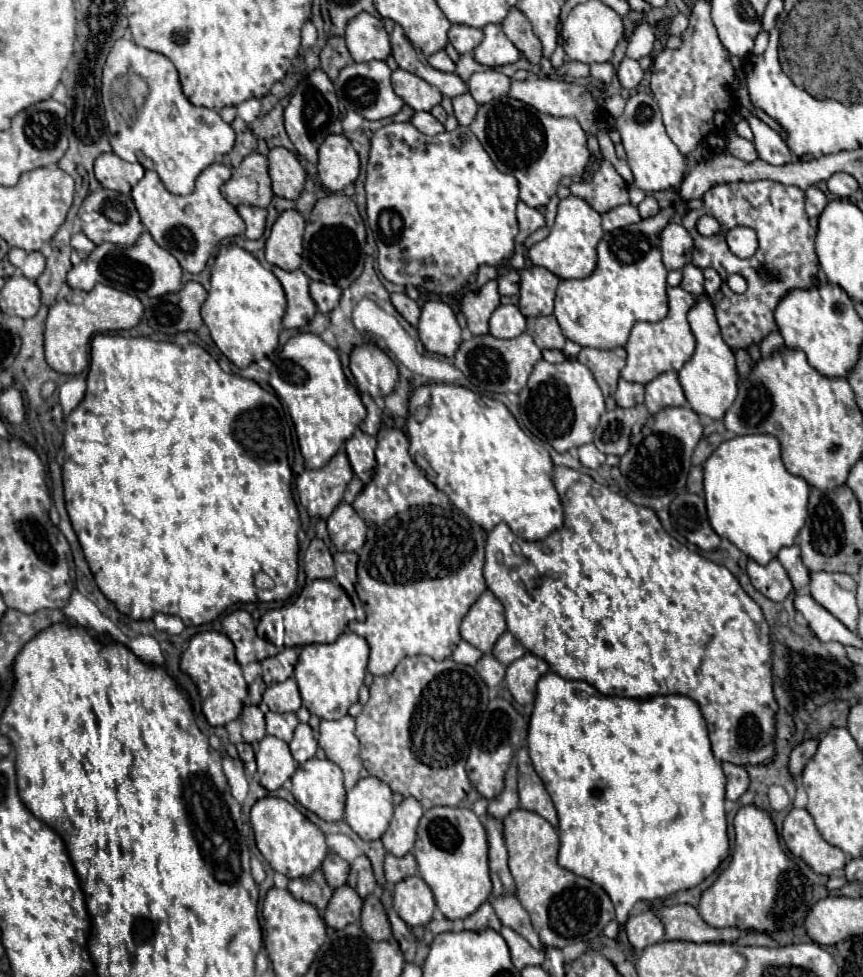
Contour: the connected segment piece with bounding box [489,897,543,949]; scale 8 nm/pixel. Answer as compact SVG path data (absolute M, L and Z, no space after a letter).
M491 897L489 903L493 905L493 909L495 909L495 913L497 913L497 917L503 925L517 931L535 949L543 949L543 945L539 941L539 935L531 927L531 919L529 919L527 911L523 909L523 905L519 903L517 897Z

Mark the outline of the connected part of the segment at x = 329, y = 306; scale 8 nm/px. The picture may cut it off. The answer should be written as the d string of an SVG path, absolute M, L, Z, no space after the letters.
M311 281L309 291L311 291L311 297L317 303L317 309L321 313L329 313L329 311L335 309L335 305L337 305L337 291L339 291L339 299L341 299L341 287L337 289L335 285Z

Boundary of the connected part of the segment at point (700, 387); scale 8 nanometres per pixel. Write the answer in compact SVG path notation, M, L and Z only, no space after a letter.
M707 295L697 297L697 305L689 311L689 325L697 339L697 347L693 357L679 371L679 383L683 387L685 399L689 401L689 407L695 413L707 415L711 419L723 419L727 407L731 407L731 403L735 401L739 375L735 369L735 355L721 337L713 303L707 299Z

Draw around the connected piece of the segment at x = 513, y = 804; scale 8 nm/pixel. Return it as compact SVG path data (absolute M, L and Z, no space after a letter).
M515 765L509 767L507 775L505 775L505 789L501 795L497 795L495 799L489 801L487 807L487 815L495 817L495 819L503 819L505 815L509 815L513 809L519 807L519 795L517 795L517 769Z

